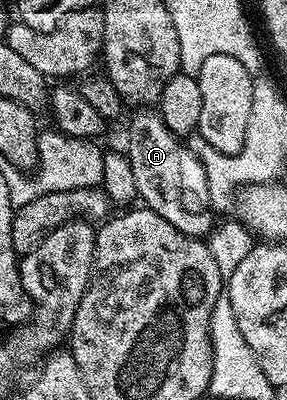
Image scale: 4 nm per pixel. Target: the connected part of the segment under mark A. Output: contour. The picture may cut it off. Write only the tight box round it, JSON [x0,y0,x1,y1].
[129,109,215,239]

